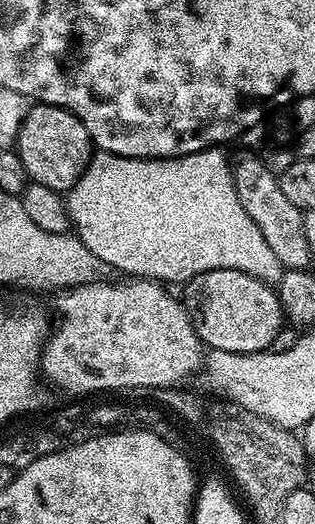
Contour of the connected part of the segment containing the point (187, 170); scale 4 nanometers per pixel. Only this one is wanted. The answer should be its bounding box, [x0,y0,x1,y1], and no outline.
[67,147,282,286]

